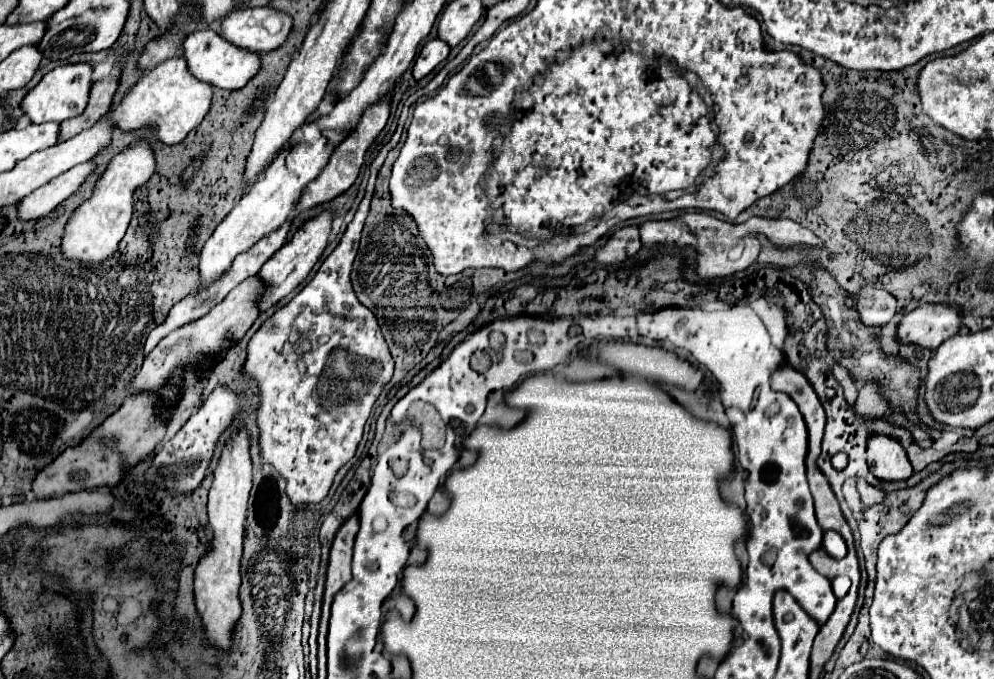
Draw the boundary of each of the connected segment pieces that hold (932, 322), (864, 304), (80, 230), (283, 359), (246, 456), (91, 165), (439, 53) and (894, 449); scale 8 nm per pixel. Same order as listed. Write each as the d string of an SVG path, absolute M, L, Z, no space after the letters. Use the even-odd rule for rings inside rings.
M921 305L901 317L897 323L897 341L903 345L919 345L937 349L945 339L953 337L961 327L961 313L945 309L945 305Z
M861 285L855 305L857 305L859 319L863 325L881 327L893 319L897 301L891 293L887 293L883 289L877 289L871 285Z
M139 141L127 151L115 155L107 171L97 181L97 187L93 189L93 197L87 199L69 219L69 225L63 237L63 247L61 247L63 255L69 257L71 261L85 263L85 261L103 261L105 257L115 253L131 221L133 193L137 187L149 181L149 177L153 175L153 169L155 169L153 149L145 141Z
M369 179L365 187L365 197L353 221L347 225L337 249L323 261L311 283L301 289L289 305L279 309L249 341L245 373L255 377L261 389L261 402L257 410L257 423L261 429L261 455L265 461L275 465L275 469L287 481L287 493L293 503L319 503L329 487L333 485L335 473L353 459L357 445L363 437L363 427L369 419L371 407L389 383L393 375L393 359L387 343L381 335L375 315L363 307L349 281L351 265L359 247L361 229L369 213L369 203L373 195L373 183Z
M245 425L225 441L221 449L219 465L213 475L213 485L209 489L209 523L213 527L213 549L199 561L195 571L195 605L207 627L207 637L213 645L227 649L231 645L233 625L241 617L239 603L239 561L243 553L243 533L245 533L245 513L247 499L251 491L251 453L249 453L249 433Z
M87 161L69 169L61 177L55 177L47 185L35 189L19 203L19 217L23 221L29 221L35 217L49 215L67 197L71 197L85 183L85 177L89 177L93 171L95 171L95 161Z
M427 41L425 47L421 49L419 57L415 59L415 65L413 65L413 79L419 81L423 79L425 75L429 75L441 61L445 61L449 55L449 47L443 43L443 41Z
M875 435L869 439L867 463L871 473L881 481L903 481L913 475L905 449L891 437Z

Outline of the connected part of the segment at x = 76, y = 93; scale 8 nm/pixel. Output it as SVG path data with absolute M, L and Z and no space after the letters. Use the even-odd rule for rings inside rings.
M69 63L55 67L23 99L21 107L25 115L33 123L47 123L47 121L63 123L65 119L77 117L87 107L89 91L91 91L91 75L93 75L93 67L89 63Z

